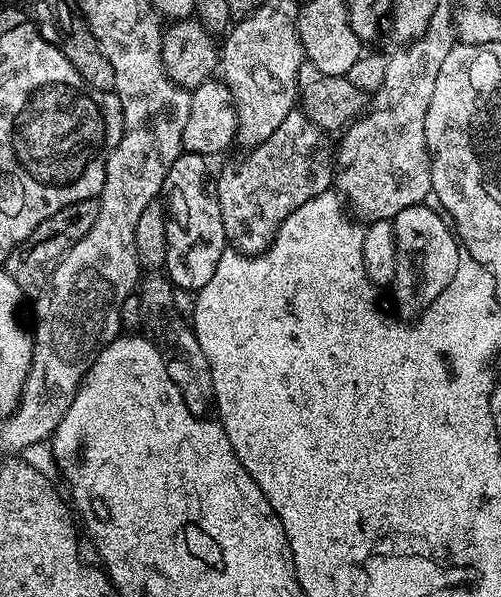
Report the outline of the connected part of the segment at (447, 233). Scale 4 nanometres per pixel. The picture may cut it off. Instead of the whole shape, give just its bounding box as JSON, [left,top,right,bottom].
[392,204,460,316]

